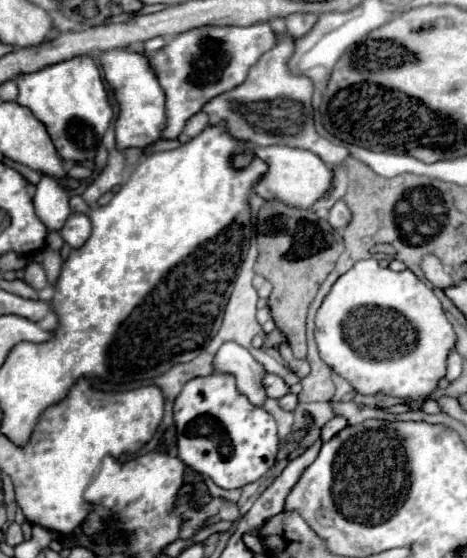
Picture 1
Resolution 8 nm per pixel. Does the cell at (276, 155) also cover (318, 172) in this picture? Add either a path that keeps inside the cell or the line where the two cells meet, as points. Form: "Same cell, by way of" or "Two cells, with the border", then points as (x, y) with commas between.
Same cell, by way of (301, 168)

